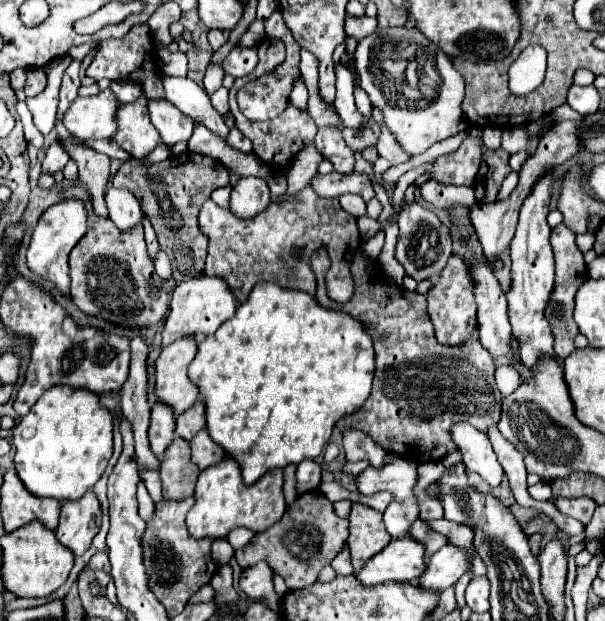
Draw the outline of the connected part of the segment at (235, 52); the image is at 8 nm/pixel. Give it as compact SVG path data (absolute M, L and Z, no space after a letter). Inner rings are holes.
M233 48L223 60L225 74L231 74L233 78L251 74L255 70L255 66L257 66L257 50L255 48Z

